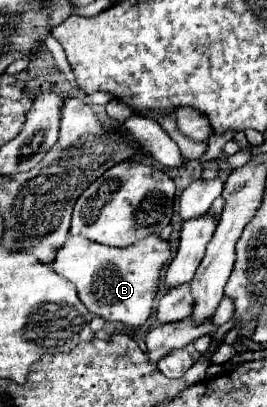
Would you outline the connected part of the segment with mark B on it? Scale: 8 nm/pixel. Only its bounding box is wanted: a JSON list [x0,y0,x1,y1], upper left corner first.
[53,234,169,328]

